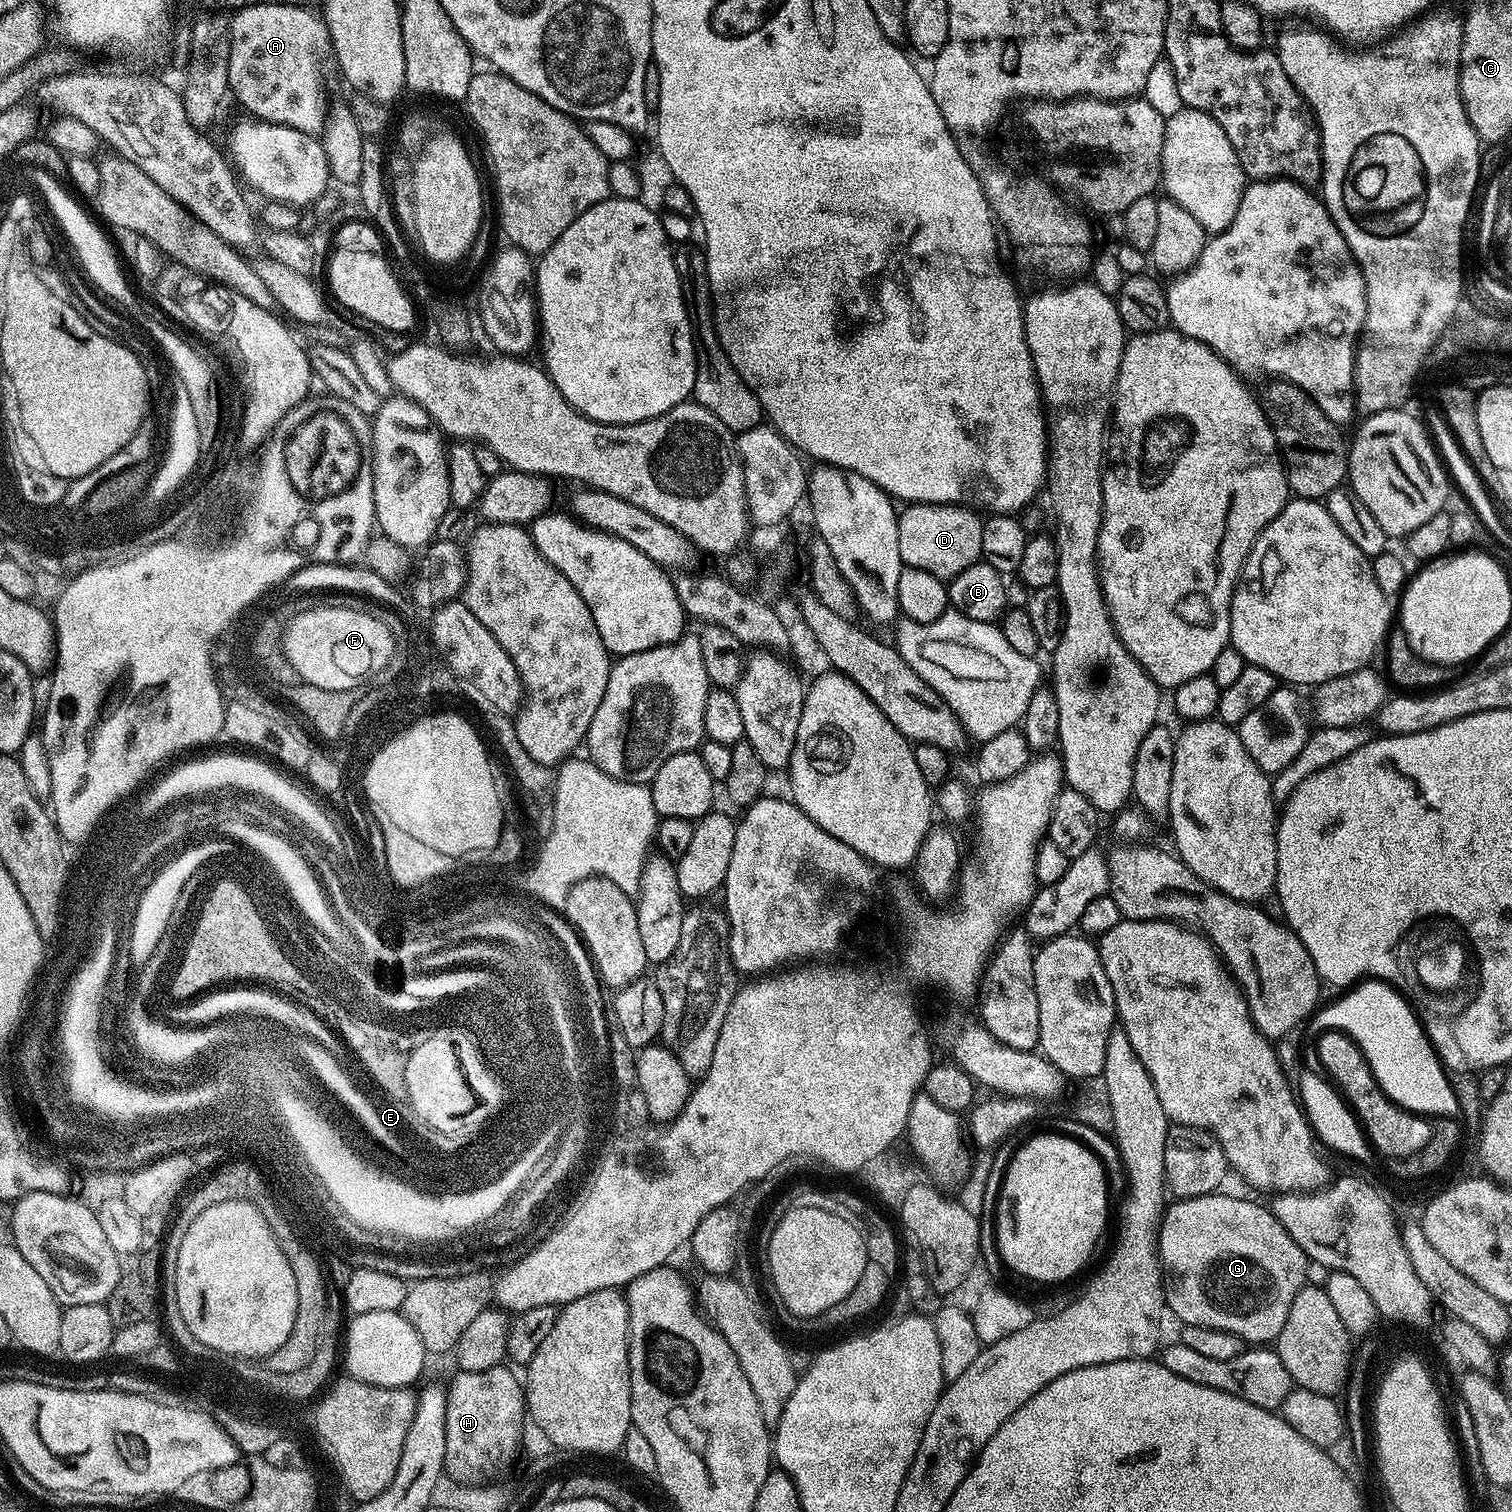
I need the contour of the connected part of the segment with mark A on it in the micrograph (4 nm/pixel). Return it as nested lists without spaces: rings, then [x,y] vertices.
[[[264,4],[239,9],[231,17],[229,86],[235,103],[268,124],[284,124],[307,136],[319,137],[330,119],[330,103],[324,97],[324,63],[332,56],[328,26],[319,15],[296,4]]]

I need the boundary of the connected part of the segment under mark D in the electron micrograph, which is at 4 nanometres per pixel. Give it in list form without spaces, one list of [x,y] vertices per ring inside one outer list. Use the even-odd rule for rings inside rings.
[[[908,504],[905,509],[896,518],[898,554],[905,568],[926,570],[947,582],[981,559],[984,520],[973,509],[959,504]]]

